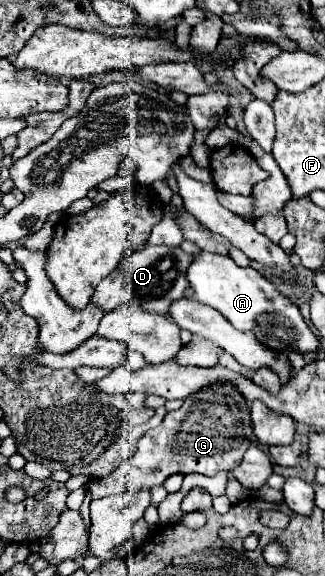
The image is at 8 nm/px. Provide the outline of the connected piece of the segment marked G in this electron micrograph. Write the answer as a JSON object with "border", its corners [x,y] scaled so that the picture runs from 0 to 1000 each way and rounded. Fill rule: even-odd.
{"border":[[[652,668],[578,689],[554,710],[517,714],[498,734],[425,766],[406,793],[394,793],[394,800],[375,800],[375,807],[332,828],[277,839],[271,852],[289,866],[326,859],[375,859],[388,852],[418,859],[425,852],[505,839],[505,832],[535,821],[622,821],[658,828],[671,818],[689,818],[702,828],[695,863],[708,866],[708,873],[732,873],[763,859],[763,849],[732,839],[732,832],[714,825],[714,814],[745,800],[757,780],[775,773],[775,762],[782,752],[769,710],[751,689],[738,689],[738,682],[714,675],[714,668]]]}

